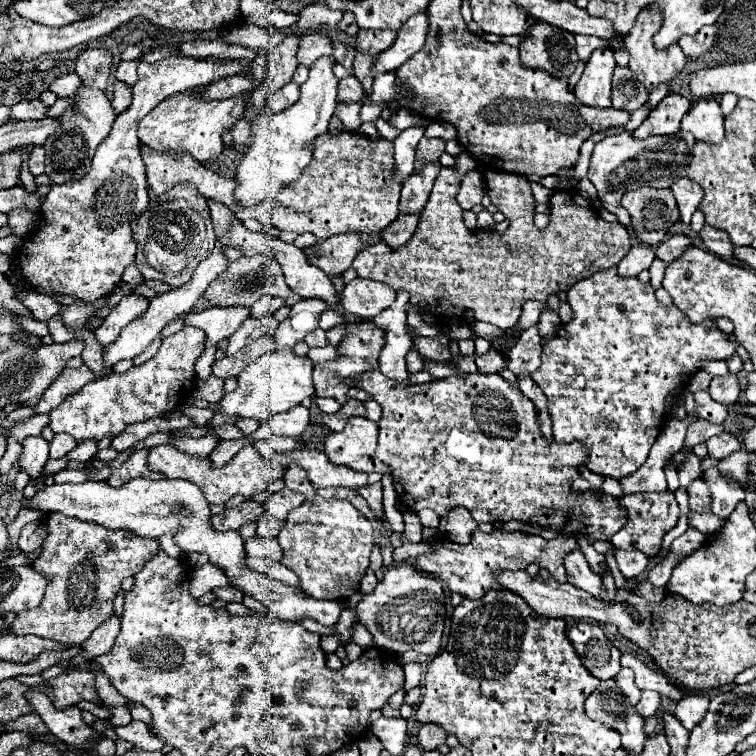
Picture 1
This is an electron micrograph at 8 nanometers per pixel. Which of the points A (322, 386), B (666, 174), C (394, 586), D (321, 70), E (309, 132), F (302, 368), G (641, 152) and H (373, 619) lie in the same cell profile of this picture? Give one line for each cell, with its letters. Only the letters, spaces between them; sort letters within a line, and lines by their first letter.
A
B G
C H
D E
F

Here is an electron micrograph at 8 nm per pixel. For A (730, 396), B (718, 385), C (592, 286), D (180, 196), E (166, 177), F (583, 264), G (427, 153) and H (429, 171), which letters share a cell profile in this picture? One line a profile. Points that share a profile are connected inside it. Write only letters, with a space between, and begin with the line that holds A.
A B
C
D
E
F
G
H

